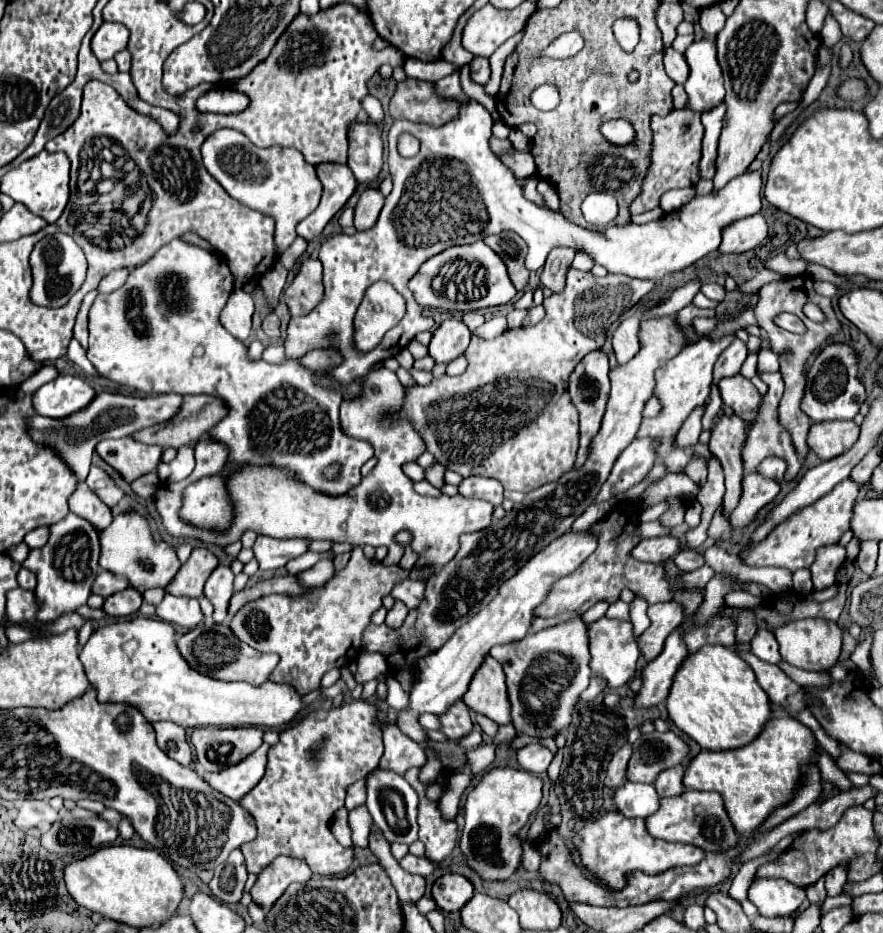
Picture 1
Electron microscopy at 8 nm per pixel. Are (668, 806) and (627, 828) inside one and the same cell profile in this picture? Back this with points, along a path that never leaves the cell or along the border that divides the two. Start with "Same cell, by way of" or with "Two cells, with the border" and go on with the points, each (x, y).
Two cells, with the border (645, 818), (645, 825), (651, 837), (671, 843), (696, 845), (706, 852)

